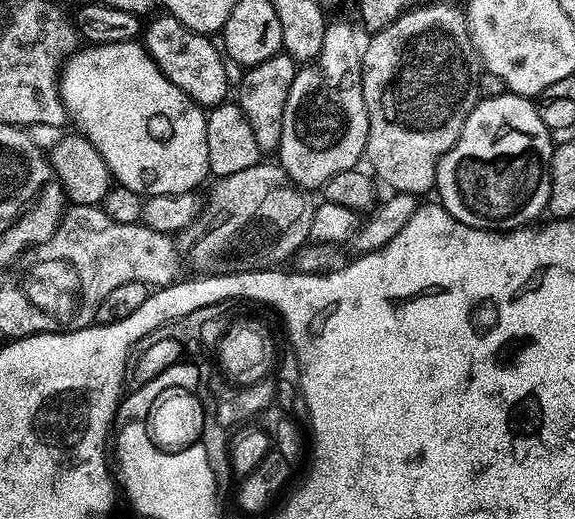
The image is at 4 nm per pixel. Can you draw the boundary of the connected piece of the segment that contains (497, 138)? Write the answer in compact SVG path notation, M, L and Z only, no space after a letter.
M508 91L502 92L499 96L480 99L479 105L471 111L469 118L465 118L465 126L461 130L461 138L457 138L457 142L443 155L441 162L437 166L434 191L436 193L439 192L439 196L437 196L438 203L442 204L444 210L454 220L470 228L489 228L496 232L510 232L511 229L520 227L520 225L527 226L532 222L538 221L535 219L547 212L547 203L551 193L551 155L555 152L555 144L553 139L551 140L551 136L553 136L552 129L547 128L545 122L541 122L541 114L534 99L526 96L516 96L515 93Z

